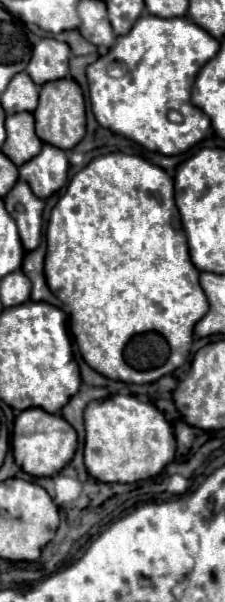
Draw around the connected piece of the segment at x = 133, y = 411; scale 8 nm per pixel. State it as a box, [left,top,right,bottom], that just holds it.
[84,395,176,483]

